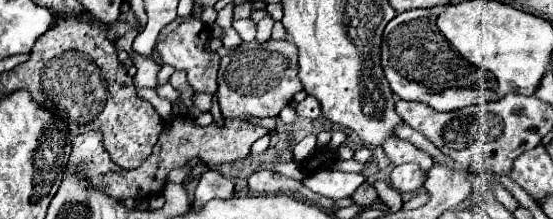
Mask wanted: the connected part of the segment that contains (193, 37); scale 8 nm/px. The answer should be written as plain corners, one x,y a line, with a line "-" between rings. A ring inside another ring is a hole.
187,20
183,24
179,24
167,38
165,42
157,44
157,50
163,58
165,64
171,64
175,70
185,70
187,72
187,80
193,86
195,92
207,92
207,94
215,94
217,90
217,70
219,70
219,56
215,52
209,50
209,28
201,22
201,20

